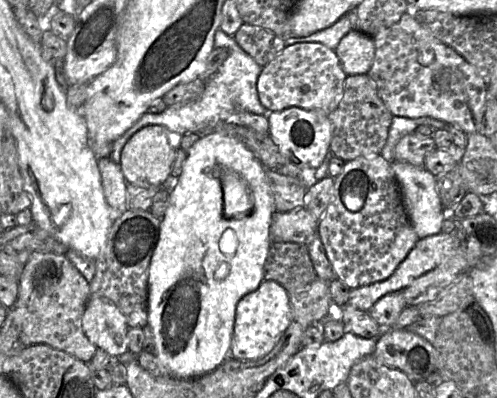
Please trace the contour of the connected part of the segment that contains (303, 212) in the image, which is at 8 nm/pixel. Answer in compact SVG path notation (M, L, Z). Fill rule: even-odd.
M307 207L287 212L274 212L271 242L294 242L307 245L317 234L318 221Z

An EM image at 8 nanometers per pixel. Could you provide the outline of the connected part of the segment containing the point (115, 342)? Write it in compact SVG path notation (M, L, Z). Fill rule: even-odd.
M90 295L82 317L82 328L98 349L115 356L128 351L129 327L124 314L113 302Z

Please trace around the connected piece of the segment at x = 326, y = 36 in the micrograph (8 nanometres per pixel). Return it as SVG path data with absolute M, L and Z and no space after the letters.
M355 8L349 11L347 16L341 17L337 22L308 36L285 38L285 47L297 43L321 43L331 50L335 50L341 38L355 29Z

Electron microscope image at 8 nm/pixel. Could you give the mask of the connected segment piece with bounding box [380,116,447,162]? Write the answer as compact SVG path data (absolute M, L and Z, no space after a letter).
M393 116L386 143L380 152L382 157L387 161L392 162L394 160L395 146L399 140L403 136L414 132L414 130L421 125L427 125L432 127L434 130L438 130L445 129L447 124L441 120L430 117L404 118Z

